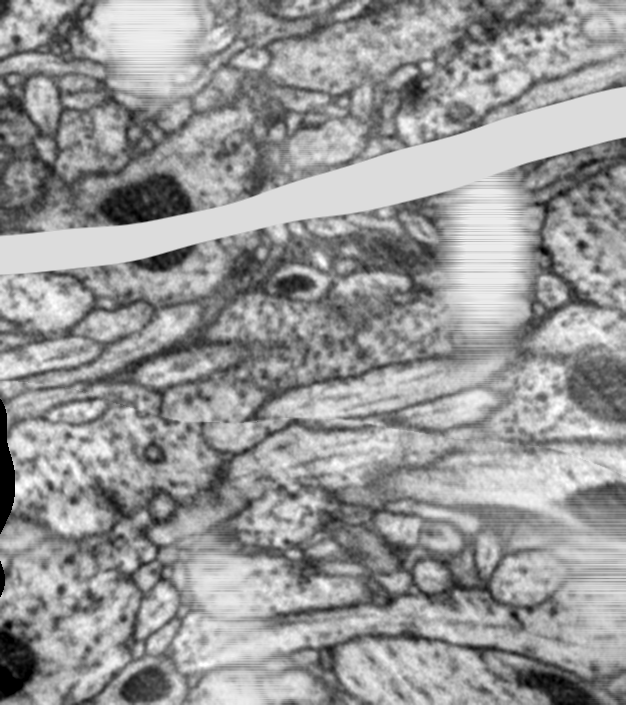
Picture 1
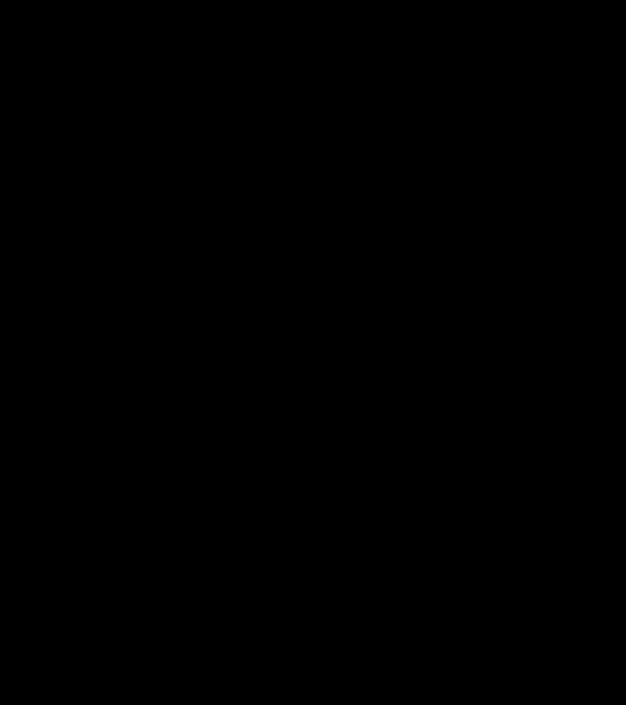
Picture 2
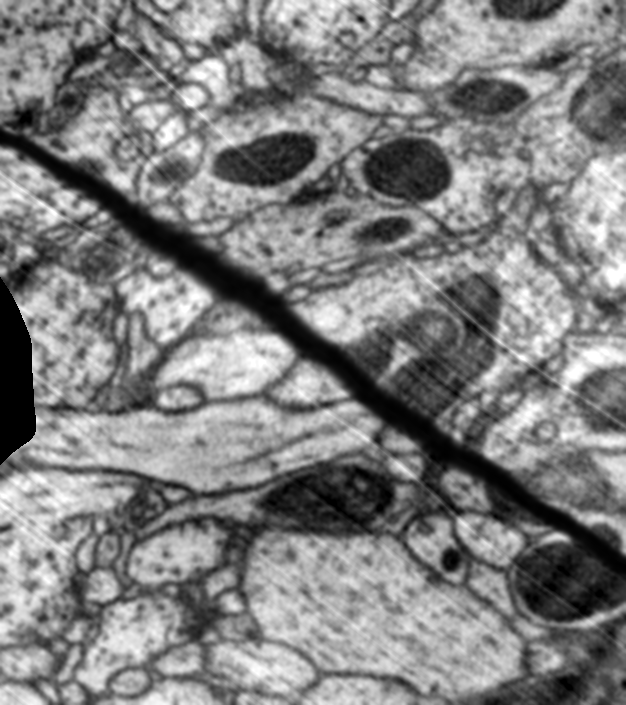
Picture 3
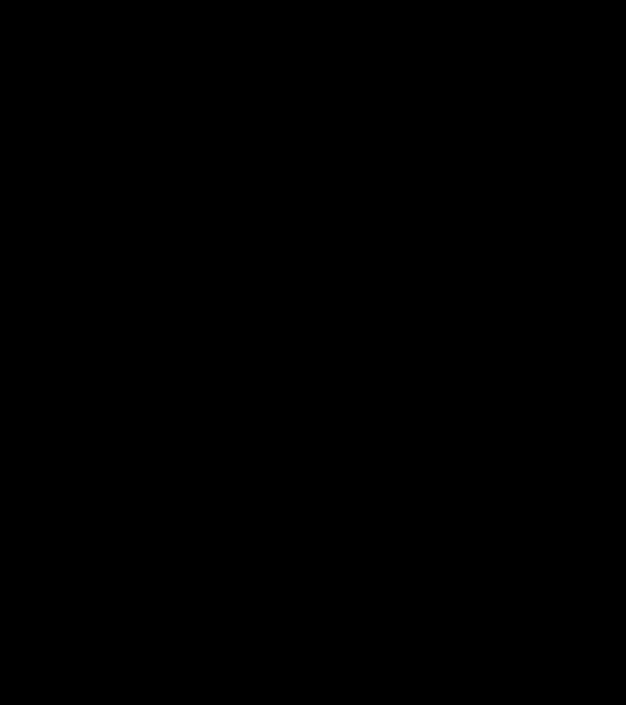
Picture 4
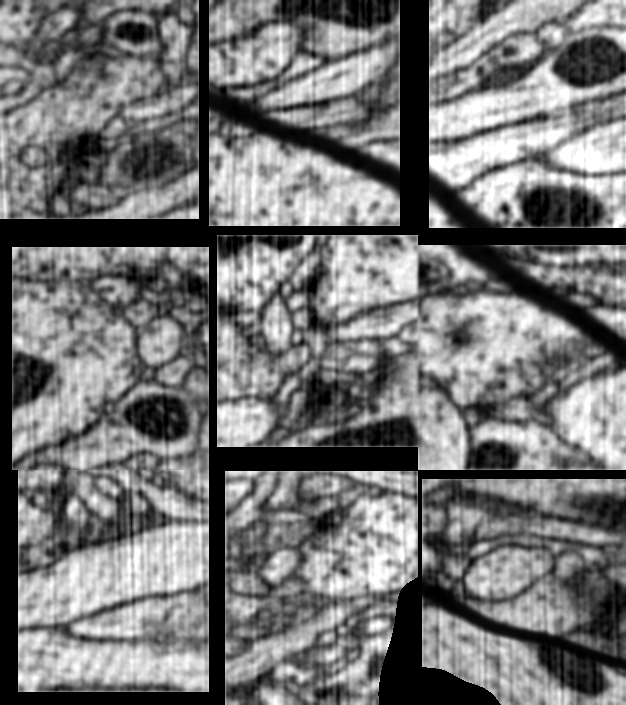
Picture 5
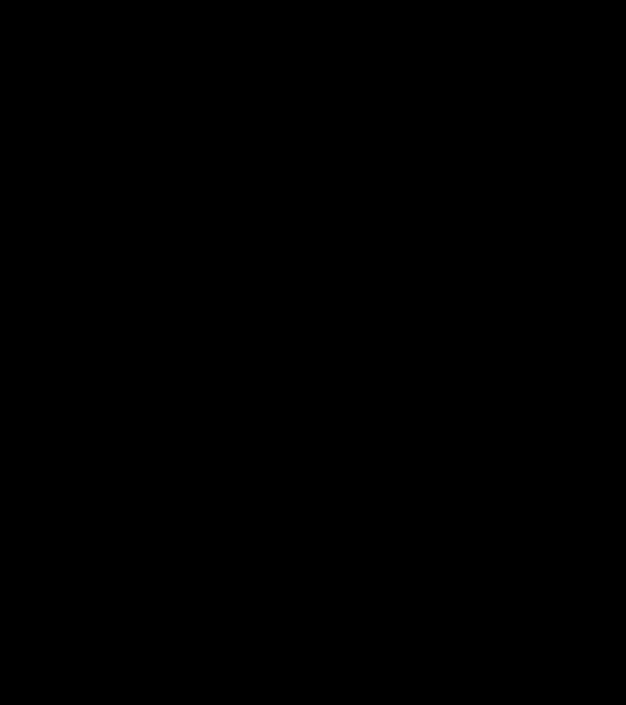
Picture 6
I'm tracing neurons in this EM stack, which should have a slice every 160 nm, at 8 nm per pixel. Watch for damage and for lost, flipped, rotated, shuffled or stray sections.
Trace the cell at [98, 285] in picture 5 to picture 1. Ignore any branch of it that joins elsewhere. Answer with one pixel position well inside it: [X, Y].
[130, 552]

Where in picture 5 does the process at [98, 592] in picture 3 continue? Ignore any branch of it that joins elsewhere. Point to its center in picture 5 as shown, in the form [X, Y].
[158, 344]

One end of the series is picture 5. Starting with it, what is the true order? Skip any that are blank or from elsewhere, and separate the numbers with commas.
5, 1, 3

